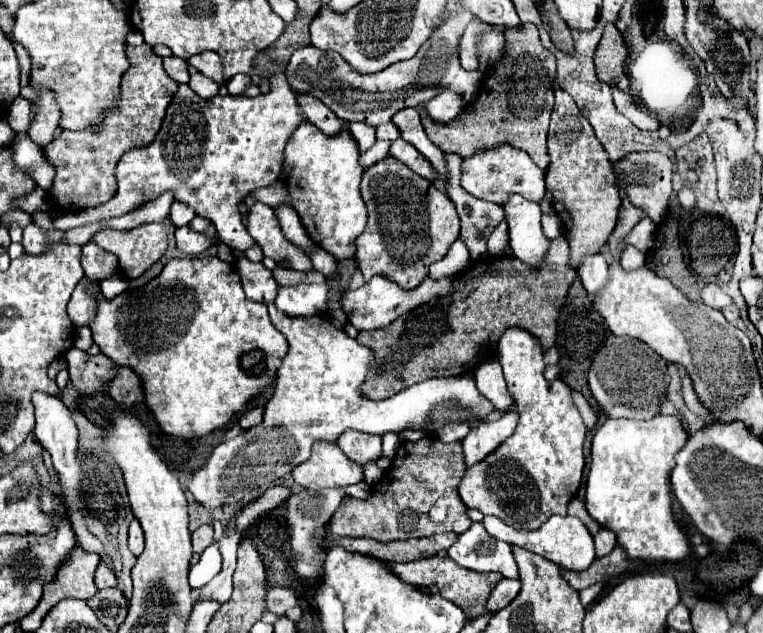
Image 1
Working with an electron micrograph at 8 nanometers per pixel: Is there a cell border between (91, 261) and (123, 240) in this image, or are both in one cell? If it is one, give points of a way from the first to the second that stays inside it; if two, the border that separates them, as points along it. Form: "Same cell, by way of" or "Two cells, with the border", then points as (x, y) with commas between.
Two cells, with the border (91, 241), (100, 246), (100, 248), (103, 248), (106, 252), (110, 252), (114, 256), (117, 256), (117, 259), (119, 260), (119, 269), (121, 272)

